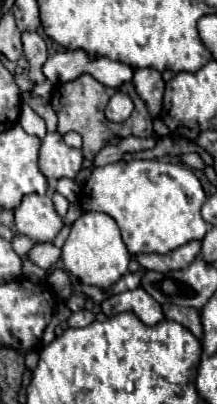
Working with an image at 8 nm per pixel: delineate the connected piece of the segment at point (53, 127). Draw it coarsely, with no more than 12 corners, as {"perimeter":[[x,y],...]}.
{"perimeter":[[23,93],[25,101],[45,119],[49,133],[57,131],[57,117],[47,99]]}

